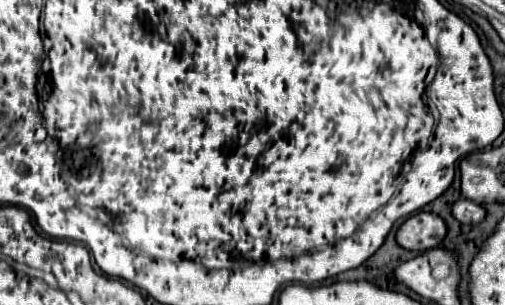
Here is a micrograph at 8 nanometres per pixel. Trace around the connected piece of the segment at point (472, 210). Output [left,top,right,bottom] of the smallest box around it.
[452,200,486,224]

